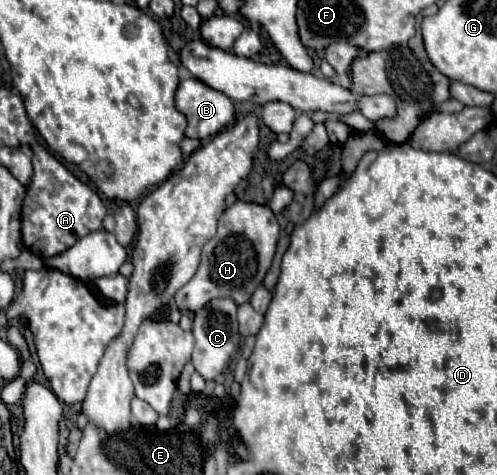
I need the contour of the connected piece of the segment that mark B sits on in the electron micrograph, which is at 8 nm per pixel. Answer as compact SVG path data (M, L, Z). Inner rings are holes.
M188 78L188 80L180 82L180 86L176 90L176 108L186 116L186 122L188 122L184 136L196 138L196 140L214 138L220 130L230 126L234 120L234 102L226 94L206 86L204 82L200 82L196 78Z

